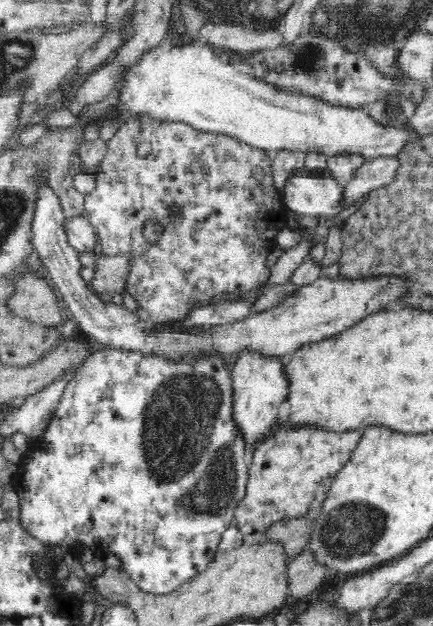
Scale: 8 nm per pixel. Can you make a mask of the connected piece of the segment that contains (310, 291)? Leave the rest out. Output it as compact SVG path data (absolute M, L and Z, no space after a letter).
M42 186L40 189L40 198L35 210L35 216L33 218L33 246L36 253L36 258L39 259L41 265L44 266L44 272L46 277L53 285L61 292L61 296L69 308L69 312L73 314L74 322L77 325L77 329L80 335L87 338L89 341L97 347L106 347L117 350L140 350L143 353L163 353L167 357L173 359L177 358L195 358L201 351L217 350L221 353L223 361L228 364L231 356L239 355L243 349L255 349L255 351L264 351L270 355L280 355L284 359L287 359L292 354L295 354L304 345L308 345L312 342L319 342L325 340L327 337L339 334L344 330L349 330L352 326L355 326L357 322L361 322L363 318L371 316L371 314L379 313L380 311L388 310L392 307L399 307L403 298L409 292L409 288L413 286L411 278L399 273L383 273L380 275L367 275L366 277L357 277L352 279L339 275L338 278L328 278L325 275L317 278L312 283L298 286L296 292L279 303L276 307L265 311L251 312L249 316L233 322L231 324L223 324L217 326L205 327L204 331L200 332L169 332L163 330L163 332L150 332L150 328L153 323L146 319L140 312L133 312L131 309L127 309L124 305L117 305L114 303L103 302L101 300L101 294L97 294L90 282L85 282L83 276L81 276L81 270L83 270L83 264L81 264L80 253L69 244L67 238L67 231L65 231L65 220L63 209L61 208L58 198L53 195L53 191L49 187Z

